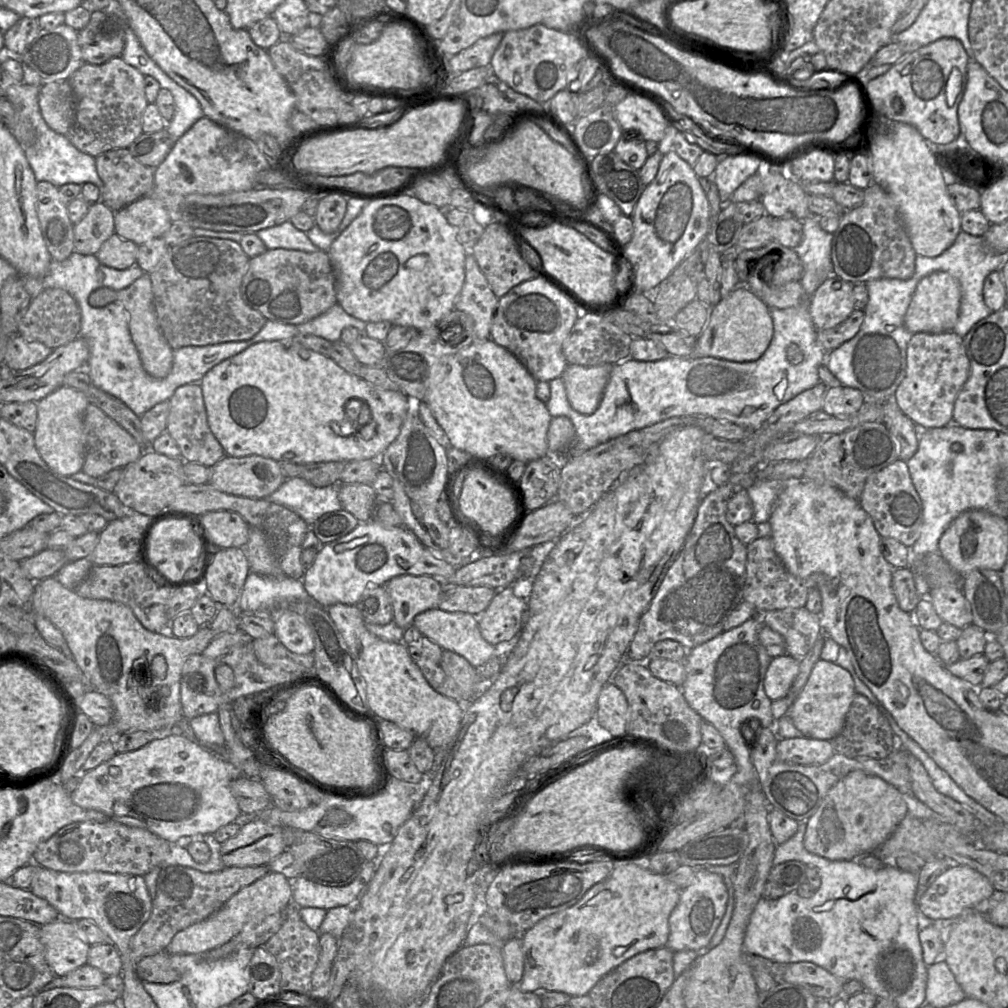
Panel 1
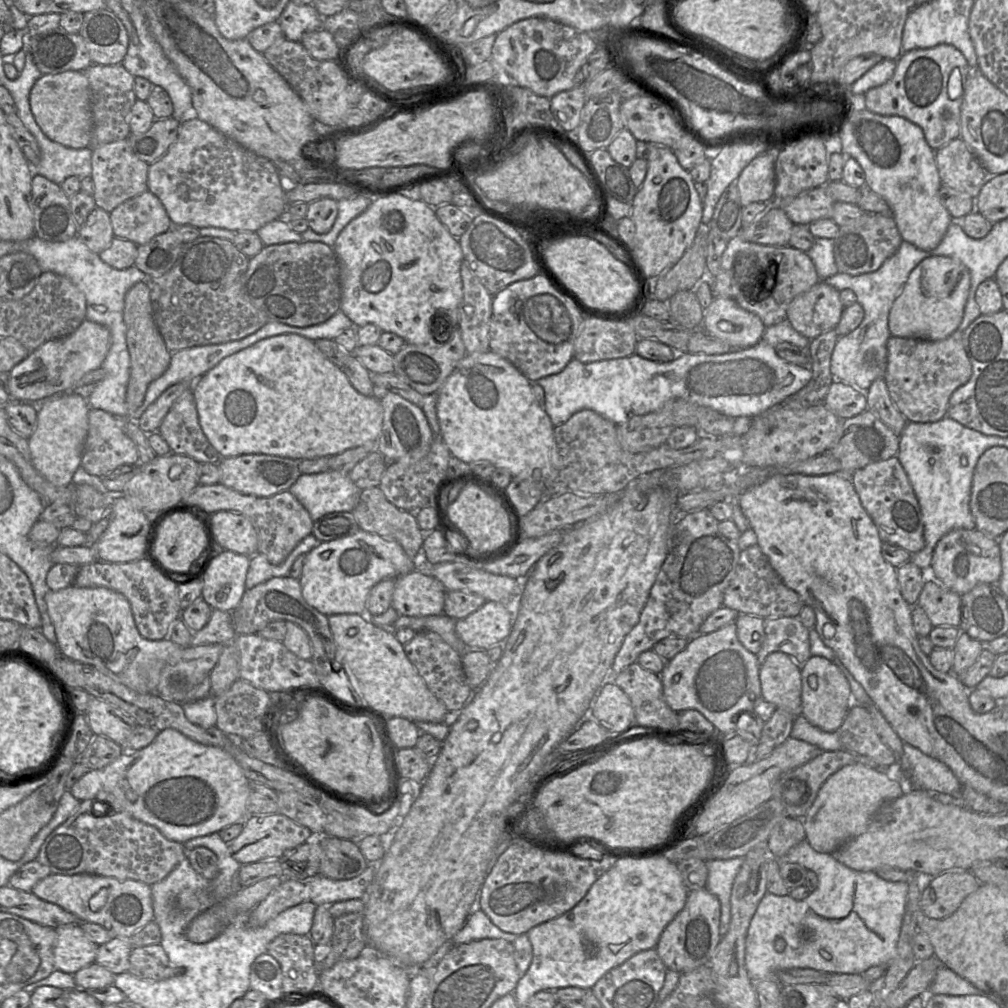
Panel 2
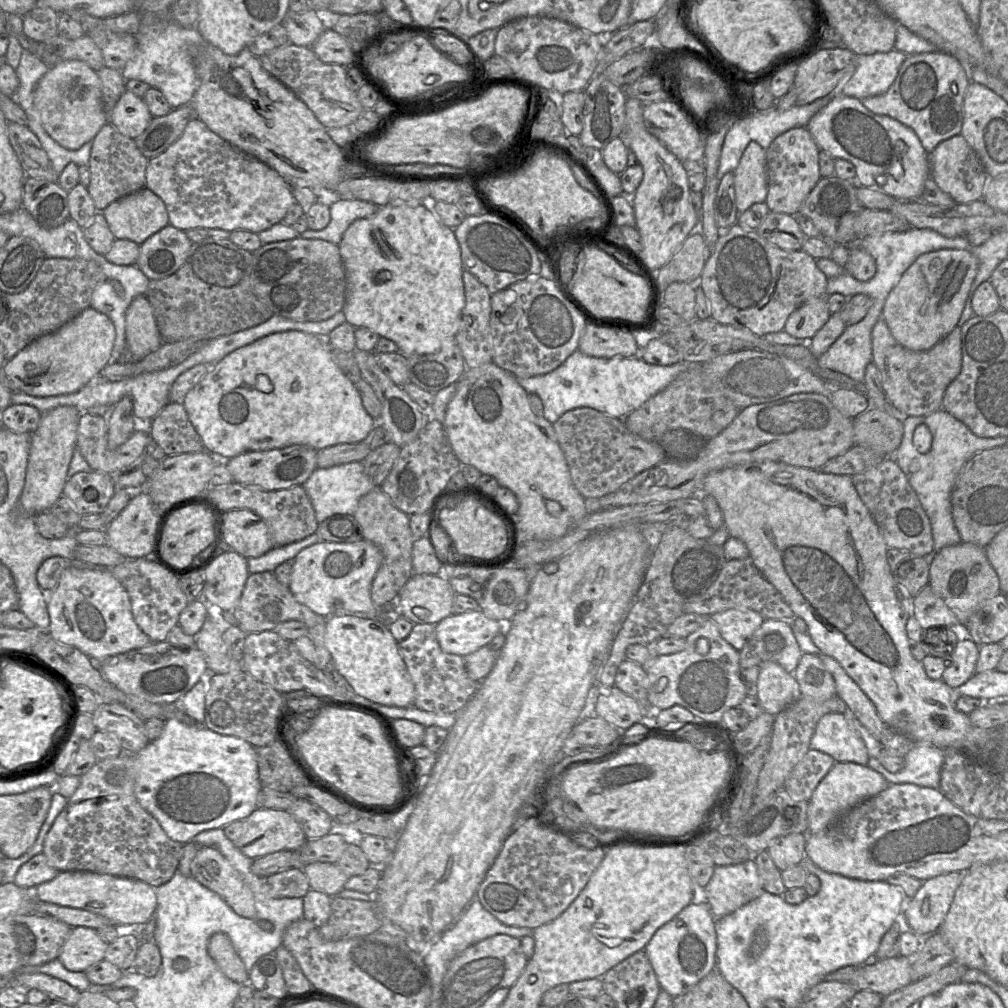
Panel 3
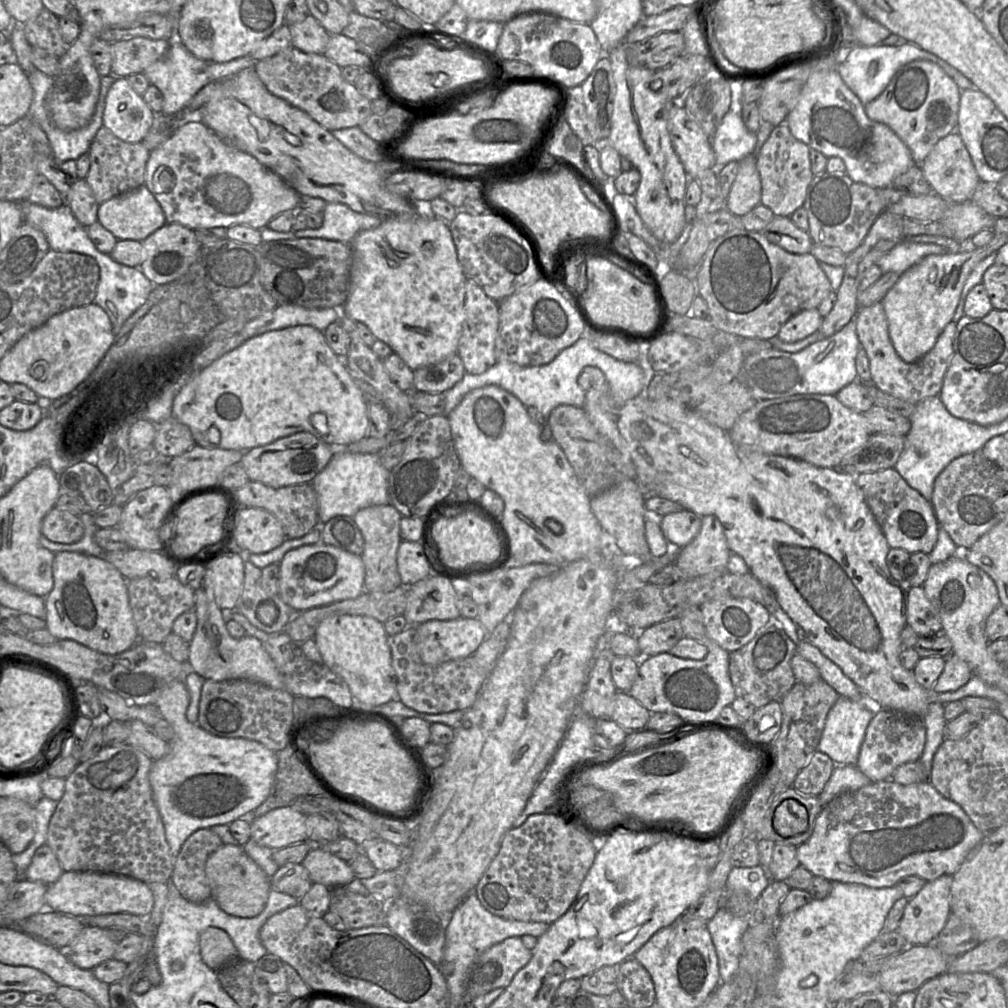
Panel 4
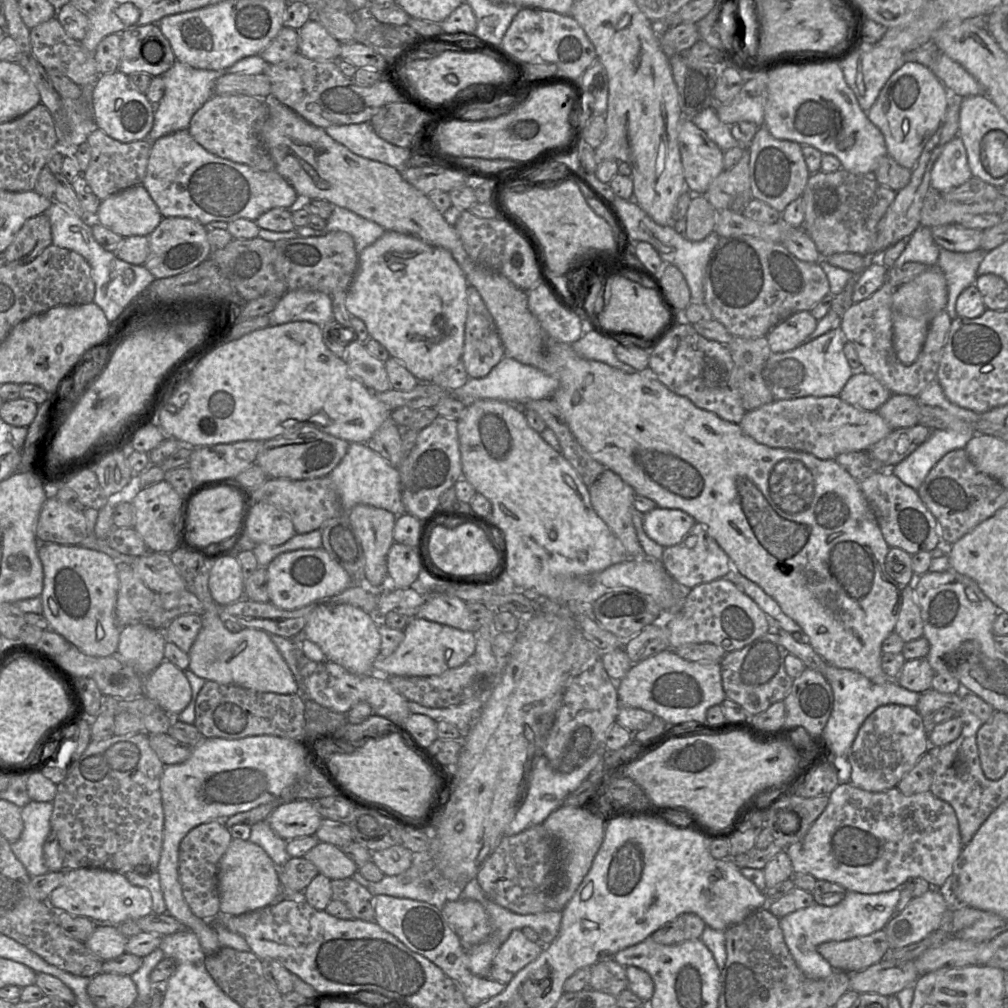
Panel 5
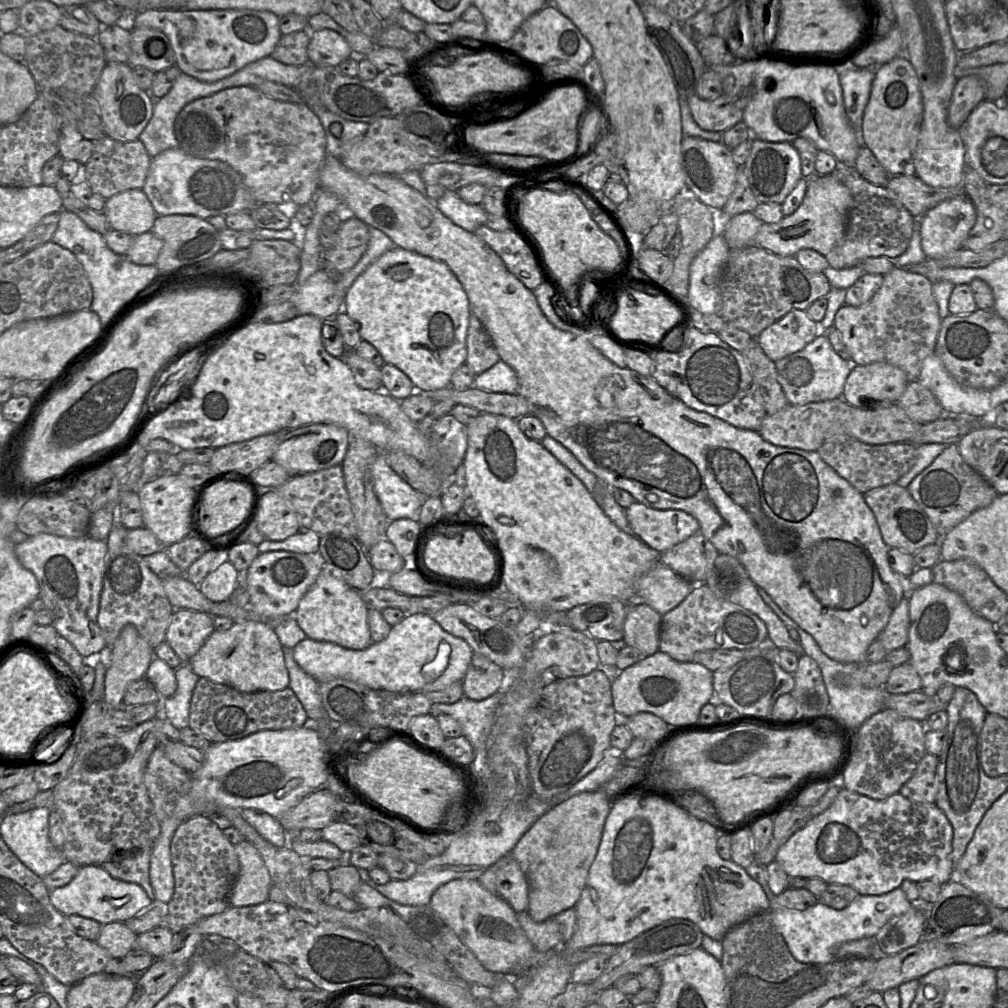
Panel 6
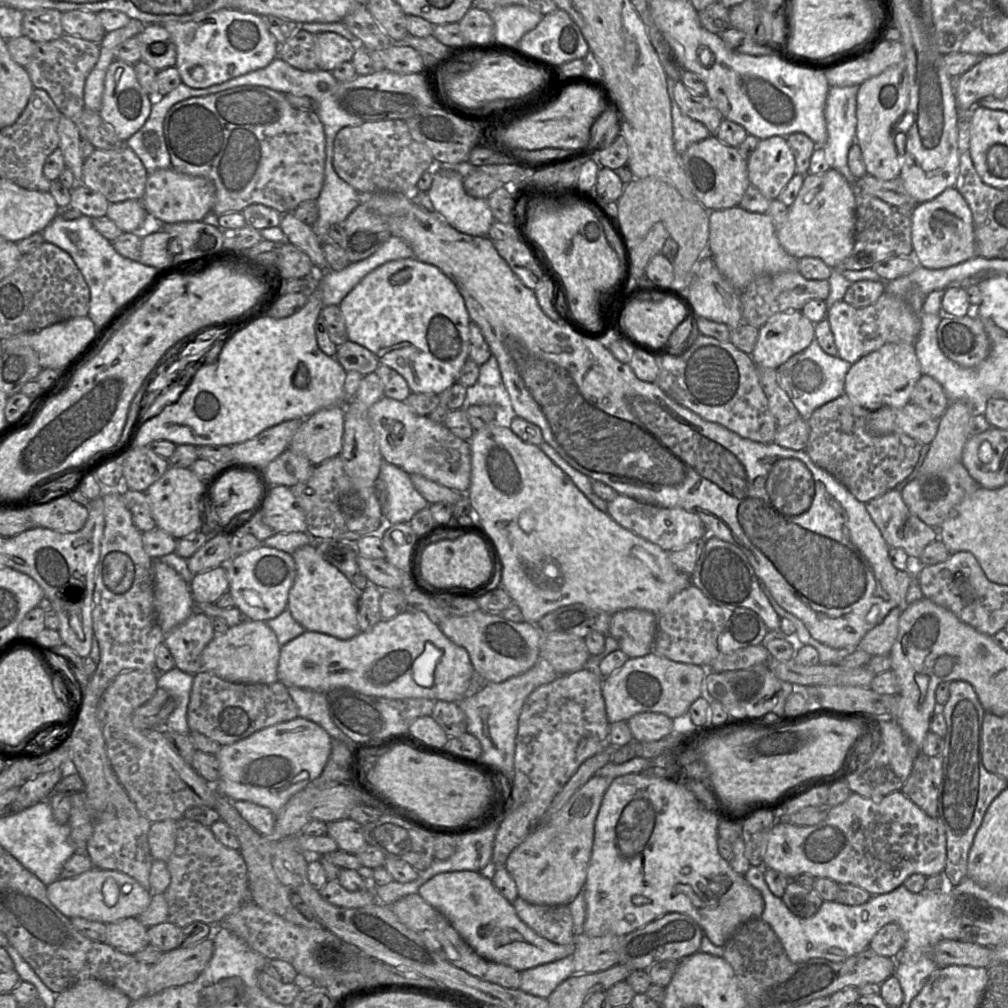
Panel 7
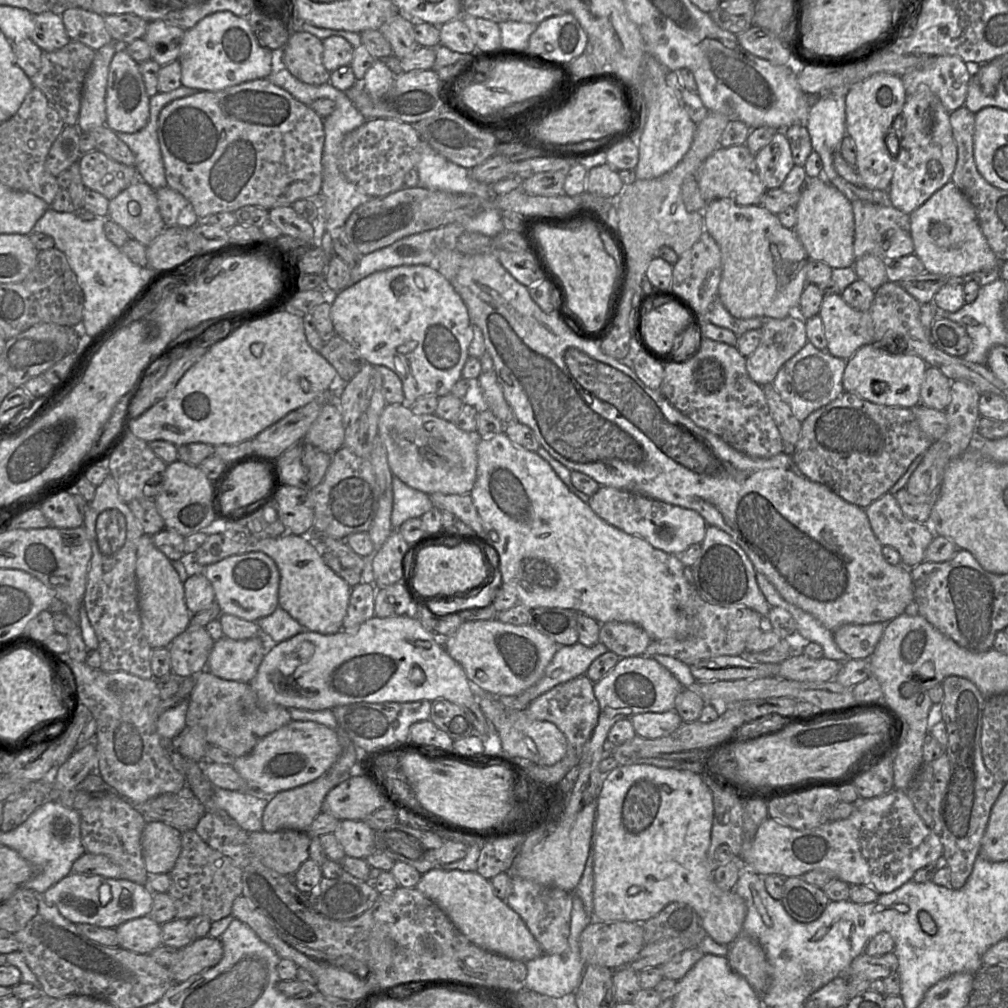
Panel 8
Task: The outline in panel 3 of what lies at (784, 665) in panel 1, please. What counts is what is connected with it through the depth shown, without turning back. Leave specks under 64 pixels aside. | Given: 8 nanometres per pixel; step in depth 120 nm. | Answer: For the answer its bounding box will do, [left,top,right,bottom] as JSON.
[755,661,802,716]

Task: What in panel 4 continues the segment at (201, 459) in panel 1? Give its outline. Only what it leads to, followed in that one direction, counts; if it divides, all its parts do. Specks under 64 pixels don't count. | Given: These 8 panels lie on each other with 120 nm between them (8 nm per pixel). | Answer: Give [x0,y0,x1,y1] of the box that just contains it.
[153,415,196,458]

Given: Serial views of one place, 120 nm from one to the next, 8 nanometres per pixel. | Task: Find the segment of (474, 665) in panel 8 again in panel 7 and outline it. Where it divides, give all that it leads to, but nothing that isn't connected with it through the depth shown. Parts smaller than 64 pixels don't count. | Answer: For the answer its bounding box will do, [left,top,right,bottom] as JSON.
[438,609,542,683]

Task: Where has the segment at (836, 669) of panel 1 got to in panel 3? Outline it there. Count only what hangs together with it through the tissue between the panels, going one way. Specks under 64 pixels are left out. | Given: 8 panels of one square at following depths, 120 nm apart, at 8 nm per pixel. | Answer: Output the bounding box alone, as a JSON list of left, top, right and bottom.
[793,653,837,701]

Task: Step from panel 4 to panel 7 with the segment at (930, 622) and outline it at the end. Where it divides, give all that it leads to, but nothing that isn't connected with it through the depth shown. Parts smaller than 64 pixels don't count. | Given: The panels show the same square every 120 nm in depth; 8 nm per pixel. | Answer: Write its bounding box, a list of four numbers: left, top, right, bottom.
[856,606,902,656]

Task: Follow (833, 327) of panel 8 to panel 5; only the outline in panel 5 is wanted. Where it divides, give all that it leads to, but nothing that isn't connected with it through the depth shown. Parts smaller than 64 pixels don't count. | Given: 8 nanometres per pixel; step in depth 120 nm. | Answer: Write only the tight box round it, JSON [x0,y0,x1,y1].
[839,283,952,397]

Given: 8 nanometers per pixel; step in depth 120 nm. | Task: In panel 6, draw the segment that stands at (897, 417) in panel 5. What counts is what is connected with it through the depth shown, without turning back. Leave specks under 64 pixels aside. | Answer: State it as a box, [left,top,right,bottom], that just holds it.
[896,380,943,424]

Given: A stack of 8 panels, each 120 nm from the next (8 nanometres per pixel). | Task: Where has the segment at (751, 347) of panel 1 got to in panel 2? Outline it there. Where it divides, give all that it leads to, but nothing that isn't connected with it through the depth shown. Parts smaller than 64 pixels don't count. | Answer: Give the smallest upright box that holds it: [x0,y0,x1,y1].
[702,297,766,350]

